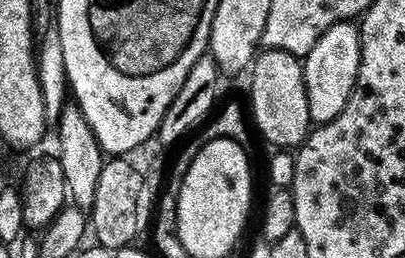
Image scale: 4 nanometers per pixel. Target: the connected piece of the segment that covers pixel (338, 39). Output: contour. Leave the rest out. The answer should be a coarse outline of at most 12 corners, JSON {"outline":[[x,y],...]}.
{"outline":[[359,24],[333,26],[303,66],[312,125],[355,89]]}

